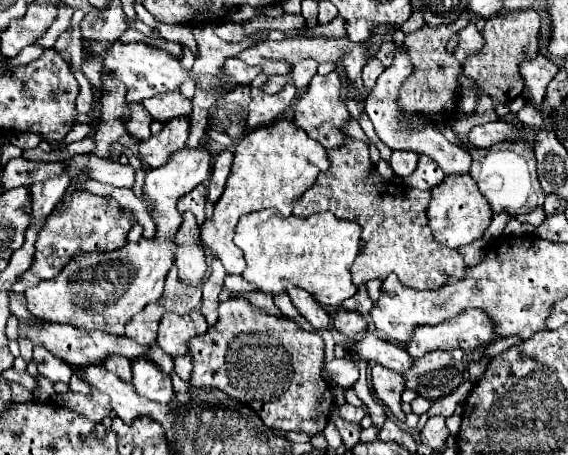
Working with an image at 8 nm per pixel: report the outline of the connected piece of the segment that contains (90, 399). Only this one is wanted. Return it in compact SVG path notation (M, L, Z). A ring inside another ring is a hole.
M91 389L91 395L81 395L75 391L67 391L63 395L57 395L55 403L61 403L61 407L81 413L83 417L91 421L101 421L111 413L109 397L97 389Z

